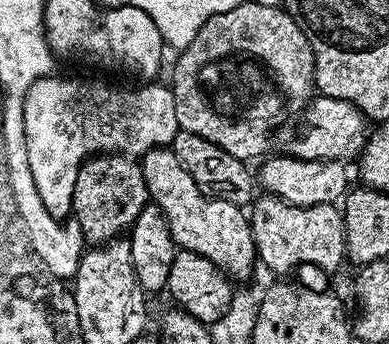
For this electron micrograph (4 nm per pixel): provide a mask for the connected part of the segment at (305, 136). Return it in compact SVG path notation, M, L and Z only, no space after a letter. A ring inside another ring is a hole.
M315 96L304 112L281 126L283 154L300 161L342 161L346 157L357 158L368 140L367 118L352 103L344 99Z

